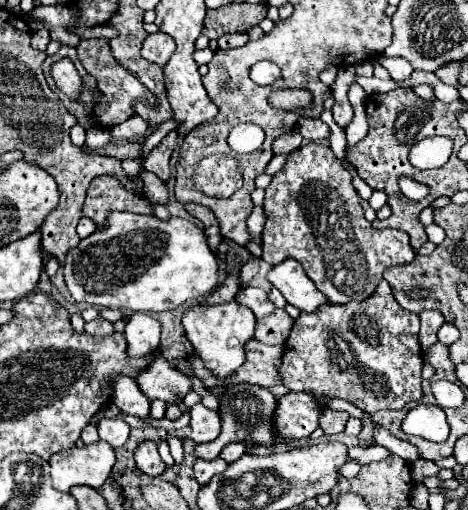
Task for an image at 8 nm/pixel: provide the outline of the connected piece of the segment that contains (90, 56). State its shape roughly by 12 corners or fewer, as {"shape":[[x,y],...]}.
{"shape":[[106,38],[76,46],[102,94],[94,114],[112,128],[156,98],[112,56]]}

